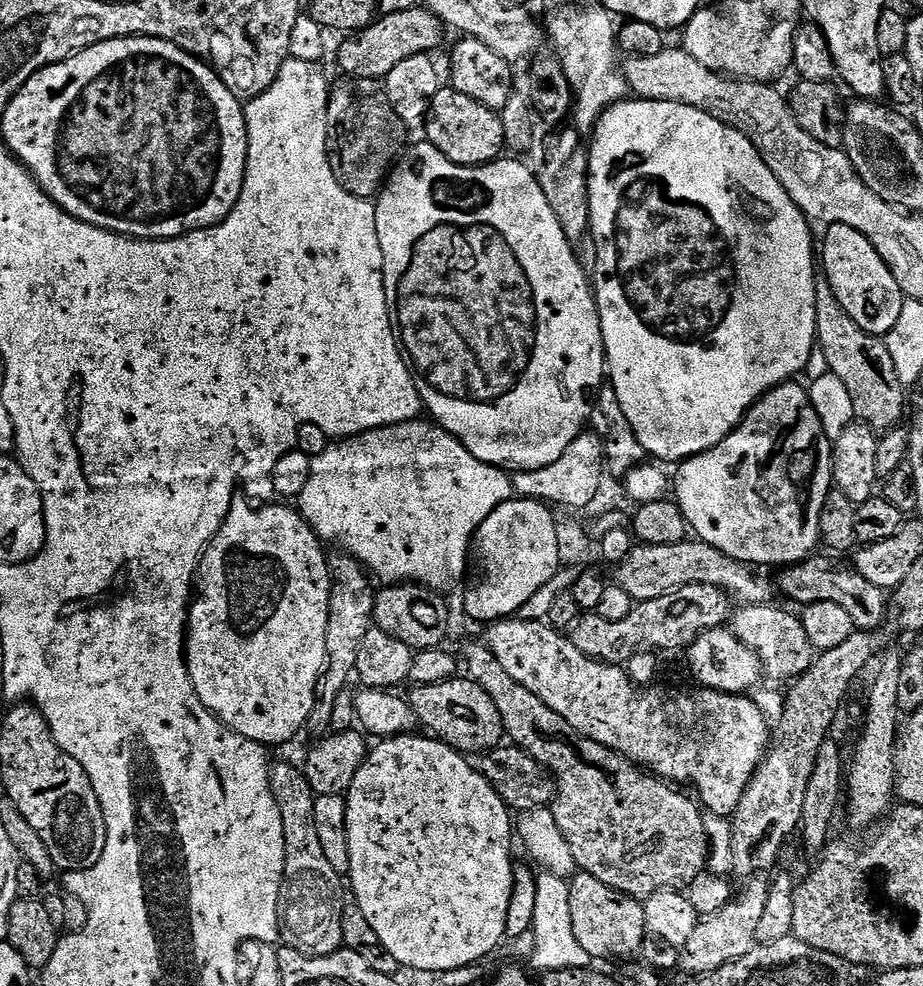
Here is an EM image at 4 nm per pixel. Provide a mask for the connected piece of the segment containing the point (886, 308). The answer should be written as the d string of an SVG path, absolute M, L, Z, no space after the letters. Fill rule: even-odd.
M830 224L823 229L824 252L822 248L822 268L828 285L834 290L834 298L842 302L842 310L862 326L872 336L885 337L894 329L906 299L904 291L894 282L890 266L882 262L878 250L854 226Z

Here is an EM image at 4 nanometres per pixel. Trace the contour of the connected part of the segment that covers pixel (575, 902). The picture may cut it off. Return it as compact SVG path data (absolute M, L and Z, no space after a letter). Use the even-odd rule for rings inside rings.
M577 871L568 885L570 894L570 923L574 925L574 938L582 945L582 950L592 956L593 961L620 960L632 956L644 944L646 918L644 905L632 896L598 882L590 874Z

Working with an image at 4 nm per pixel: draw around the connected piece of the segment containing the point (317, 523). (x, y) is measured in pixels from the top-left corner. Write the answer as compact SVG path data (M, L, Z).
M424 418L391 424L385 428L375 428L369 432L360 432L357 436L340 438L329 444L332 444L329 448L324 448L320 453L312 456L310 478L306 481L306 486L302 486L302 494L298 497L300 515L316 531L321 541L333 540L336 546L353 556L359 564L363 564L377 581L378 579L384 580L380 582L385 585L419 582L425 586L437 586L436 584L452 584L460 579L463 581L470 568L470 549L473 547L476 531L482 526L487 516L502 502L500 484L492 480L494 469L486 462L478 462L478 458L474 458L474 454L470 454L470 450L466 450L466 446L458 438L451 436L439 424L429 422Z

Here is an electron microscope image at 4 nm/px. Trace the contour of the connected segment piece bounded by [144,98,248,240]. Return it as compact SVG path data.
M225 98L220 105L219 121L220 132L222 132L222 162L220 162L220 174L218 182L208 196L208 200L194 212L188 212L184 218L174 218L174 220L160 220L156 224L146 224L144 222L144 240L169 240L175 236L184 236L188 232L193 232L199 228L213 228L215 224L221 224L234 210L238 202L238 194L242 193L243 178L246 174L247 166L247 146L248 131L246 130L246 118L244 117L244 104L239 100Z

